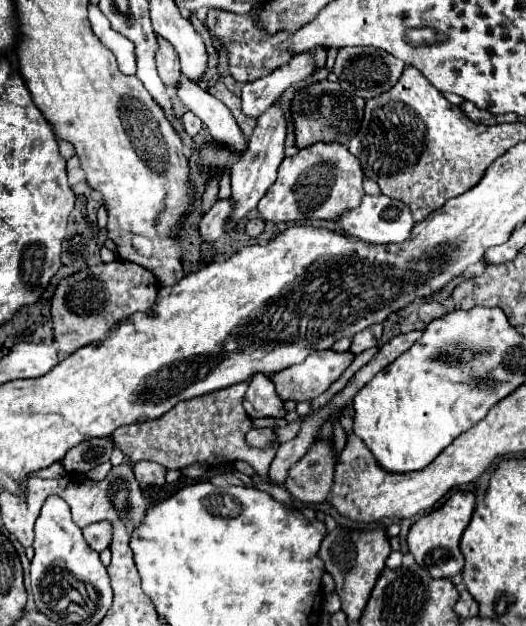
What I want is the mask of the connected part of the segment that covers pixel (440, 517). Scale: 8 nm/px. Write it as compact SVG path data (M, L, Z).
M456 492L448 498L448 502L442 508L432 510L430 514L424 514L418 522L412 524L412 528L408 532L408 540L406 540L408 550L412 552L414 560L424 570L428 570L428 574L432 578L452 578L458 572L462 572L464 556L458 548L458 542L472 518L474 506L476 506L476 498L472 492Z

